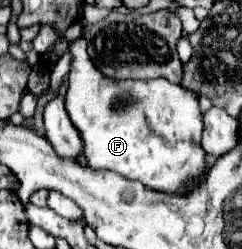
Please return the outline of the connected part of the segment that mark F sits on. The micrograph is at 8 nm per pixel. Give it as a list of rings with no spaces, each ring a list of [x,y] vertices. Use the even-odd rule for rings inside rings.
[[[80,36],[70,44],[70,74],[66,90],[66,112],[72,124],[80,130],[84,140],[84,156],[94,170],[112,170],[130,180],[140,180],[152,190],[178,194],[186,190],[188,180],[200,180],[206,174],[206,152],[202,150],[202,112],[194,90],[172,84],[166,78],[146,80],[112,80],[102,76],[86,54],[86,40]],[[116,100],[124,100],[124,106],[116,106]]]

